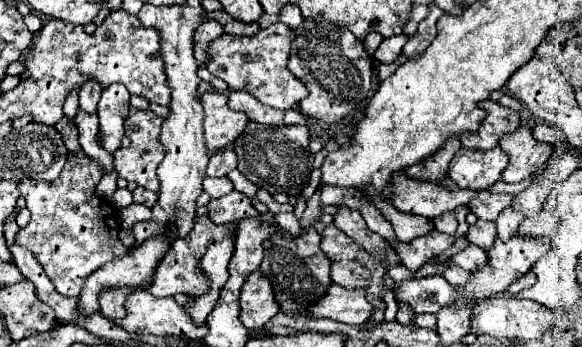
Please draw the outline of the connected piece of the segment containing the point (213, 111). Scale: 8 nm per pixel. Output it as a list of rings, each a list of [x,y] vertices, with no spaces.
[[[212,92],[212,94],[202,94],[202,106],[204,106],[204,138],[208,150],[220,150],[228,142],[234,142],[248,126],[250,118],[244,112],[234,112],[228,106],[228,96]]]

